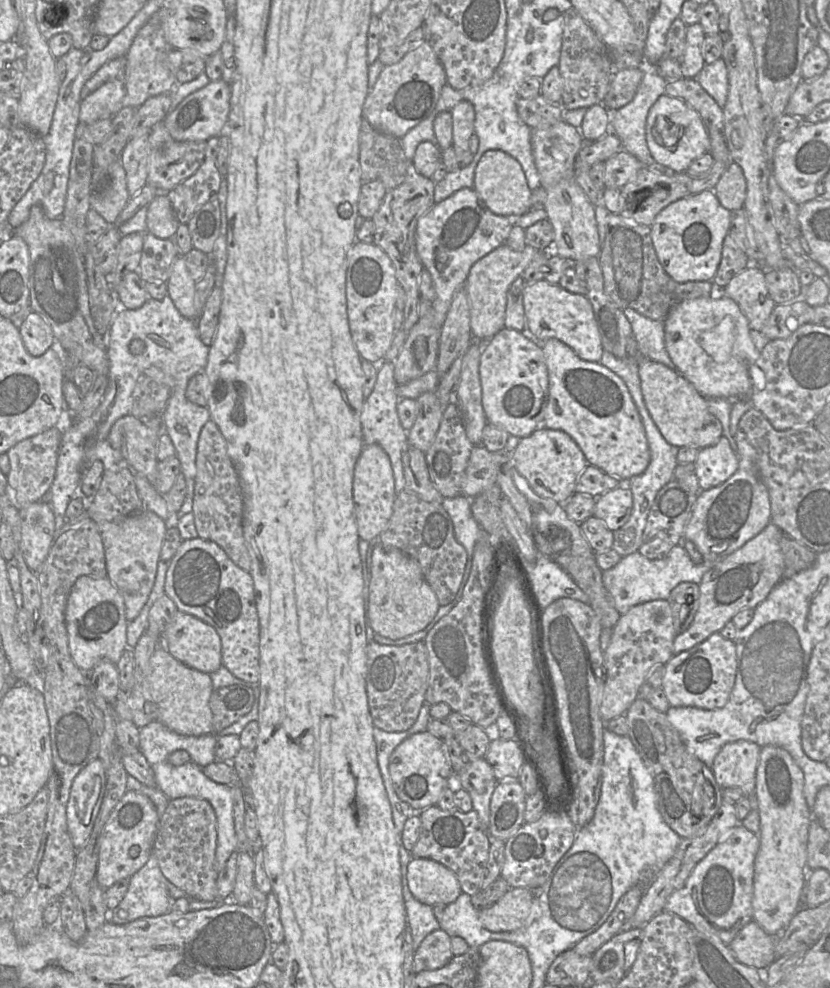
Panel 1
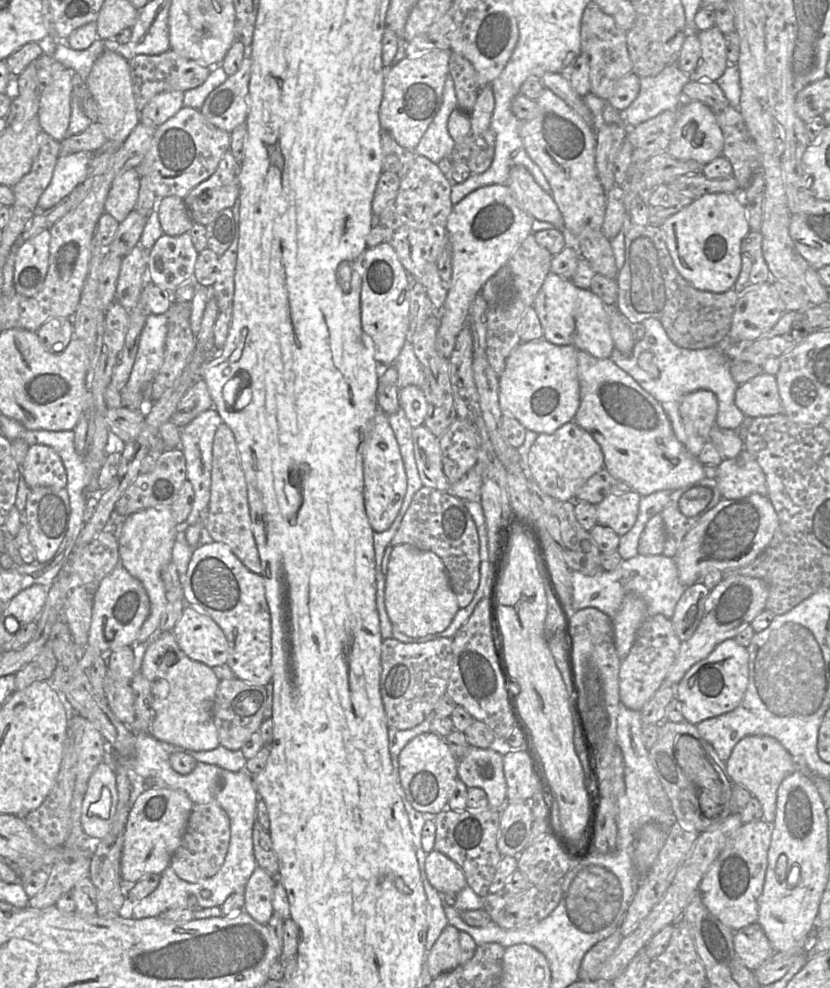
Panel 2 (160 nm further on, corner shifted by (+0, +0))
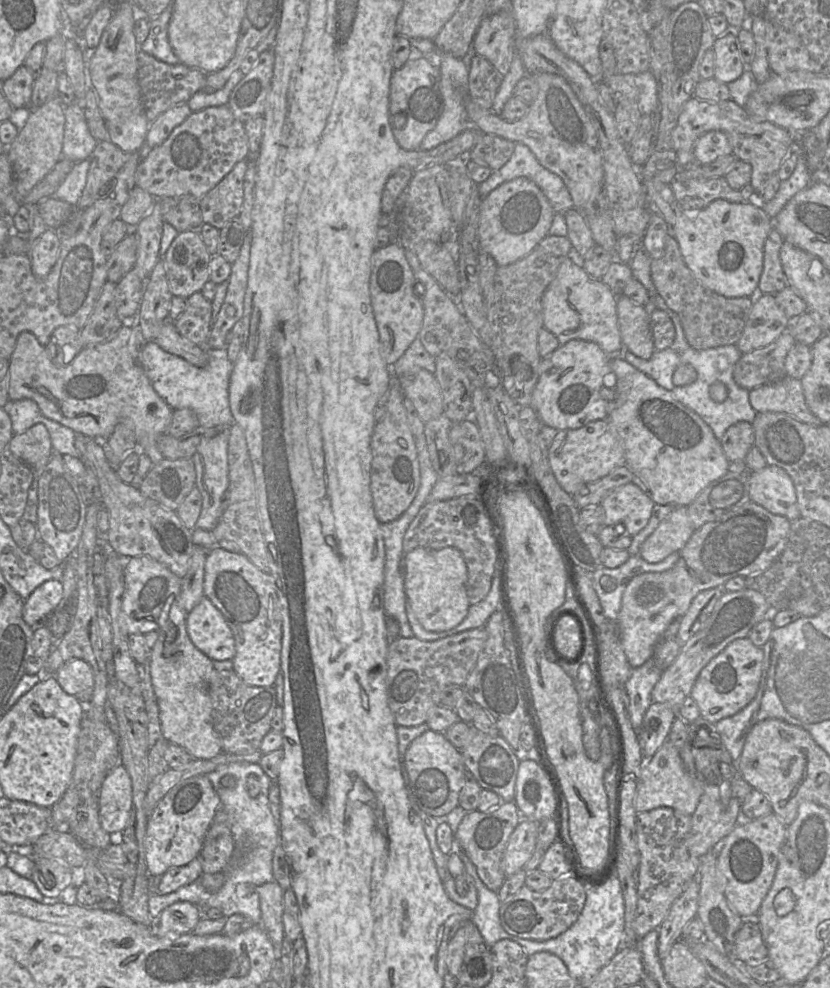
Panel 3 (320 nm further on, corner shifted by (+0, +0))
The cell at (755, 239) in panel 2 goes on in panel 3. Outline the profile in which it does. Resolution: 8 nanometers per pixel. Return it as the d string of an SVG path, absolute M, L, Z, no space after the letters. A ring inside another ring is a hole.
M775 228L768 234L764 244L763 271L758 290L766 294L776 294L788 286L780 260L780 249L785 240Z

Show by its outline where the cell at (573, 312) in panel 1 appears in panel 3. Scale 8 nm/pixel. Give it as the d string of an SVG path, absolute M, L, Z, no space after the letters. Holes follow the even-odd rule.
M566 257L562 260L554 279L546 288L541 299L543 328L565 344L572 340L586 340L597 344L609 357L618 357L622 341L617 320L617 296L601 279L591 278L585 270Z

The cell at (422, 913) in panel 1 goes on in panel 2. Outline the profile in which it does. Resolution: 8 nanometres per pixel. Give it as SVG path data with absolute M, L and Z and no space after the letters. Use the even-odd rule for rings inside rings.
M416 848L417 859L421 871L422 882L427 896L427 947L433 946L443 929L448 925L441 900L441 893L433 888L428 882L425 871L425 858L427 853L422 848Z

